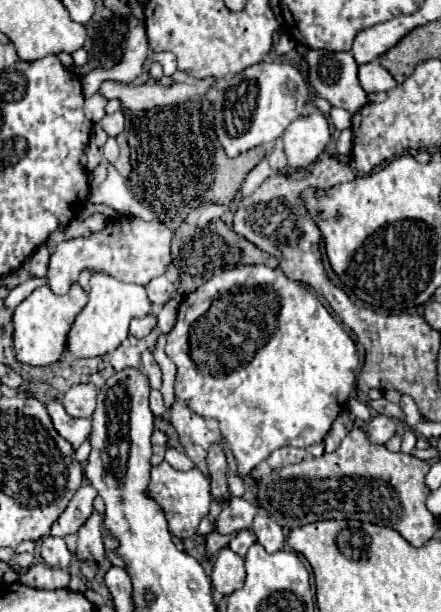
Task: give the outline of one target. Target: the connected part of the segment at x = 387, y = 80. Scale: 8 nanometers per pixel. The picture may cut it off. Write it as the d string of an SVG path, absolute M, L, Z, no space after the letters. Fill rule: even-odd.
M370 61L366 65L358 67L358 79L360 85L370 93L370 91L390 91L396 87L394 77L378 63L378 61Z

